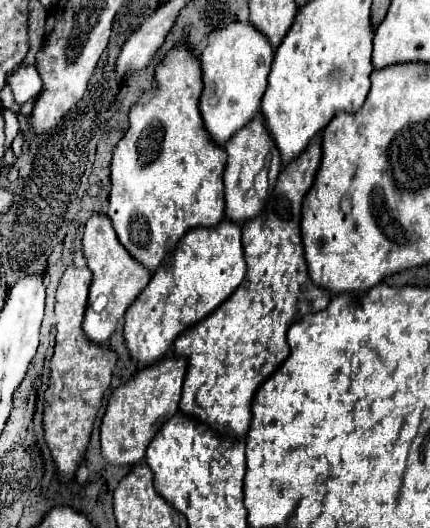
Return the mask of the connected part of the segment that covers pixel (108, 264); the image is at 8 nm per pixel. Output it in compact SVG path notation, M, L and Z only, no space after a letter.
M92 214L86 222L84 228L84 256L88 260L88 268L92 270L92 286L90 286L90 298L88 298L88 308L84 316L84 332L92 342L108 342L112 332L116 330L118 322L124 318L128 306L136 300L136 294L144 290L148 284L152 272L134 260L126 248L120 244L112 222L106 214Z

